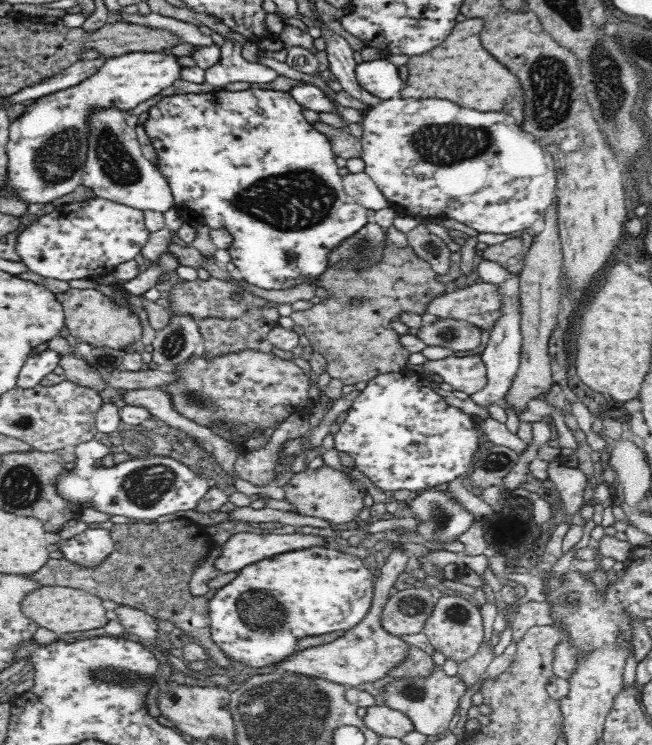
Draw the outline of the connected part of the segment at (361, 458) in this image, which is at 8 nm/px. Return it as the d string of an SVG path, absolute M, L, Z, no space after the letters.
M403 369L400 372L389 372L381 374L372 378L367 382L367 386L364 390L360 391L360 394L354 399L352 406L347 410L348 416L344 422L340 425L338 432L334 435L335 448L340 452L348 452L348 454L354 459L354 467L358 472L362 472L364 476L367 476L383 491L391 490L417 490L417 492L428 490L429 488L440 488L446 486L451 480L462 476L470 466L472 457L482 447L478 445L478 436L480 435L477 431L473 421L472 415L464 413L457 407L448 405L444 397L436 393L431 384L424 386L418 379L418 375L415 371L409 369Z

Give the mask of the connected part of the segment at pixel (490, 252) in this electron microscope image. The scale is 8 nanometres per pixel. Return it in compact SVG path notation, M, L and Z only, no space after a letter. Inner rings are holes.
M515 237L500 244L490 245L481 251L481 256L483 259L497 262L508 272L516 275L524 266L524 252L526 248L522 245L521 237Z

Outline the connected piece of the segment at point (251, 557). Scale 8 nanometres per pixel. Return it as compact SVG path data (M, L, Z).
M260 531L240 532L232 535L223 545L220 558L214 560L214 568L220 573L238 573L248 564L312 546L326 546L325 538L313 534L276 535Z

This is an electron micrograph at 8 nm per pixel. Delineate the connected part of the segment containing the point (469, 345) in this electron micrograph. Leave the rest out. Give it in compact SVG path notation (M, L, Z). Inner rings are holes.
M440 319L419 328L417 336L426 346L442 346L466 352L480 346L481 330L466 320Z

